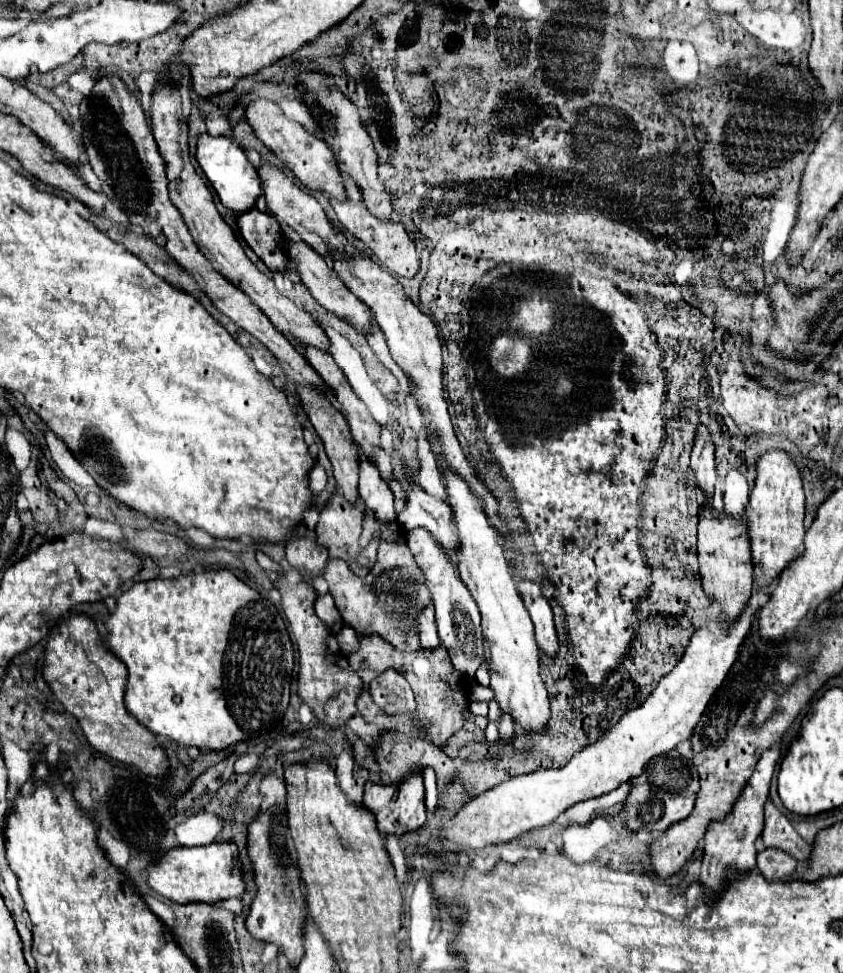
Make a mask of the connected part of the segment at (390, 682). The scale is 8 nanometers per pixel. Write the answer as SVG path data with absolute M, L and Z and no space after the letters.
M385 669L369 686L369 693L376 705L388 715L414 713L416 701L408 681L396 669Z

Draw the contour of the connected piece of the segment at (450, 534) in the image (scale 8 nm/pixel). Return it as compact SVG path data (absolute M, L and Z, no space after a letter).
M406 481L404 493L406 493L404 509L398 515L400 527L404 531L424 527L438 539L438 543L446 551L454 551L458 537L454 533L454 525L450 525L450 507L446 505L446 501L430 495L416 481Z

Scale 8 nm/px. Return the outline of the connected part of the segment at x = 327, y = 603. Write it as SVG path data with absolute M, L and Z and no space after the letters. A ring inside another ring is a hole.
M330 593L320 595L320 597L316 599L316 615L318 615L322 621L328 621L328 625L330 625L332 631L340 631L340 627L342 627L342 617L340 617L340 613L338 613L338 609L336 609L334 599L330 597Z

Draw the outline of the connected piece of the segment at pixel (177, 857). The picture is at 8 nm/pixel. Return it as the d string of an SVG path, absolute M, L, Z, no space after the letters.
M210 843L204 847L176 847L164 853L156 863L148 865L148 885L172 903L218 903L242 897L244 881L236 863L234 843Z

